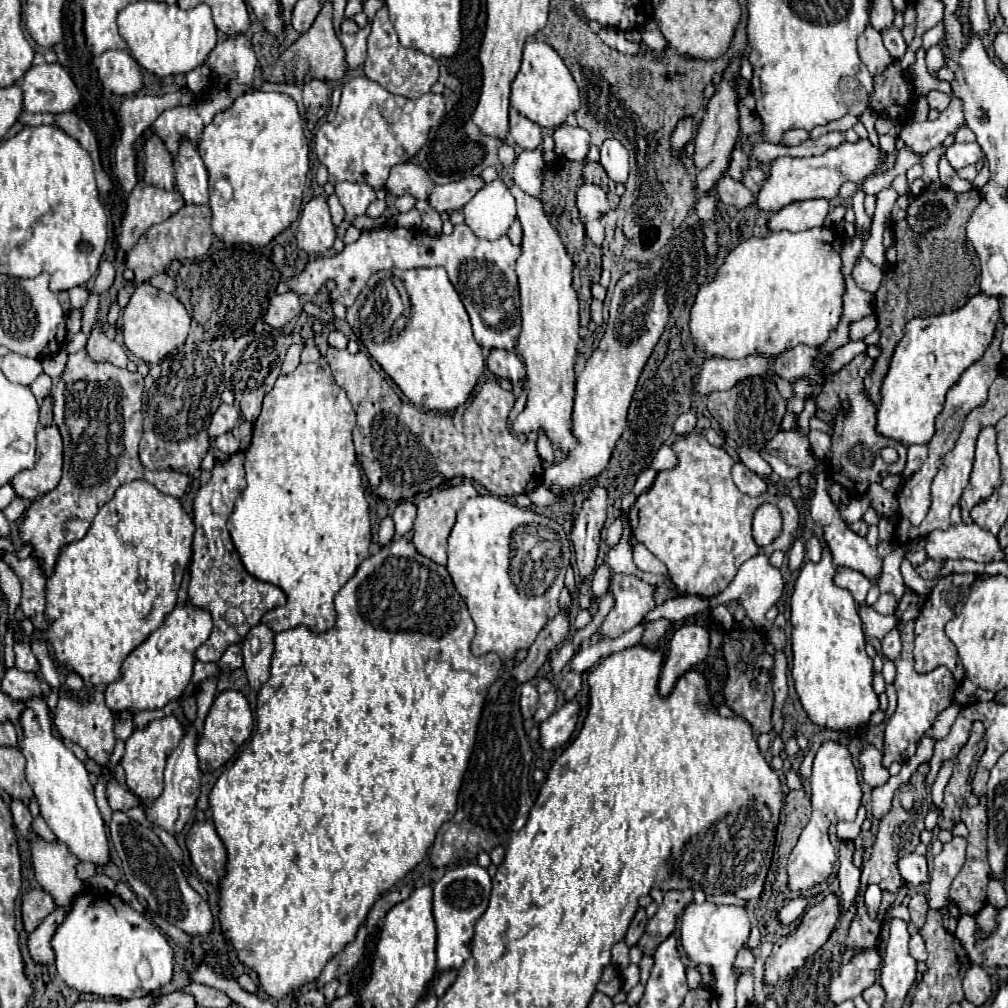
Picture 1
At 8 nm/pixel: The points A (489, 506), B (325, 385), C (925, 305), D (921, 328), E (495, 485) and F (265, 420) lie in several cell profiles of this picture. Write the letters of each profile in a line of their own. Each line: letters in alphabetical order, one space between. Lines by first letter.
A
B F
C
D
E

